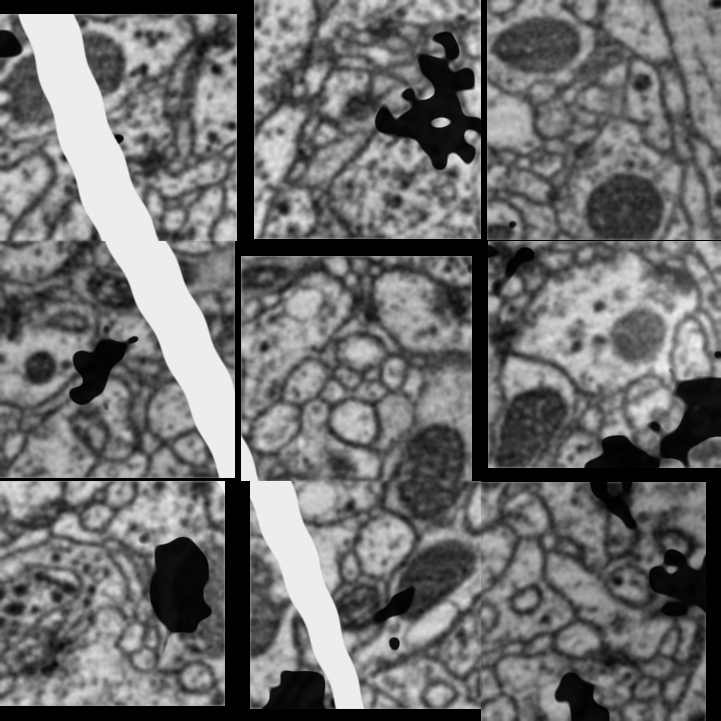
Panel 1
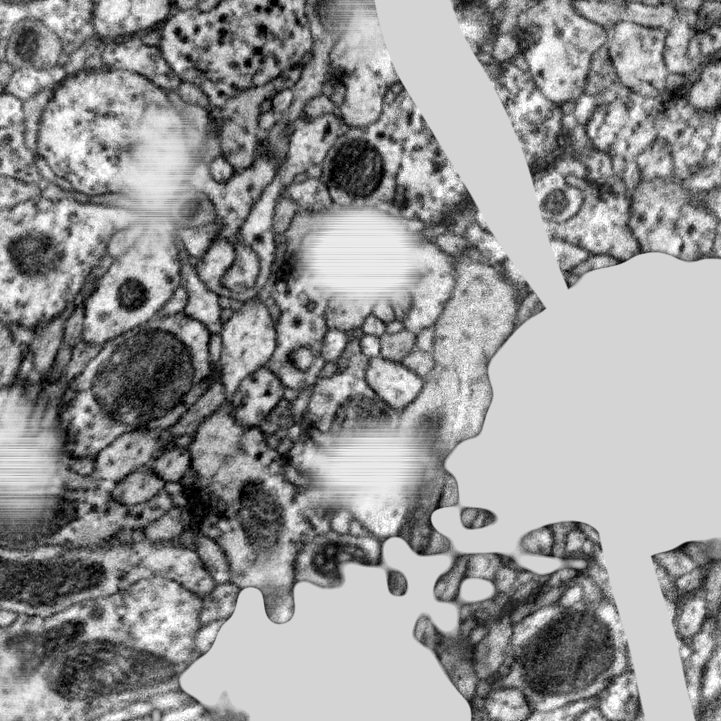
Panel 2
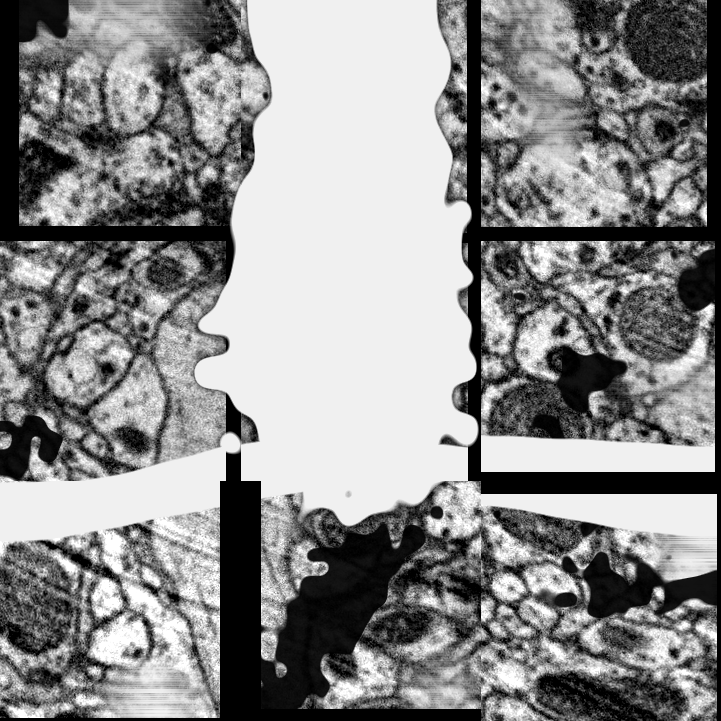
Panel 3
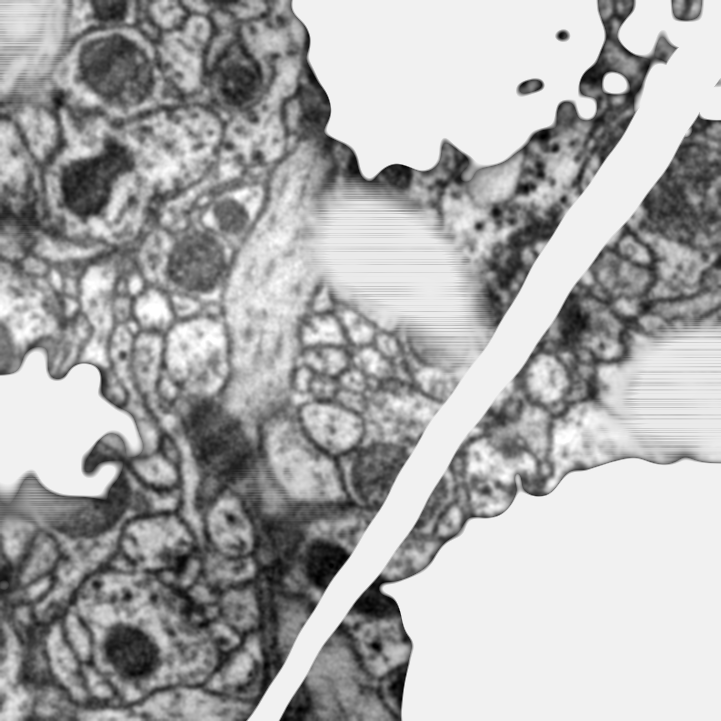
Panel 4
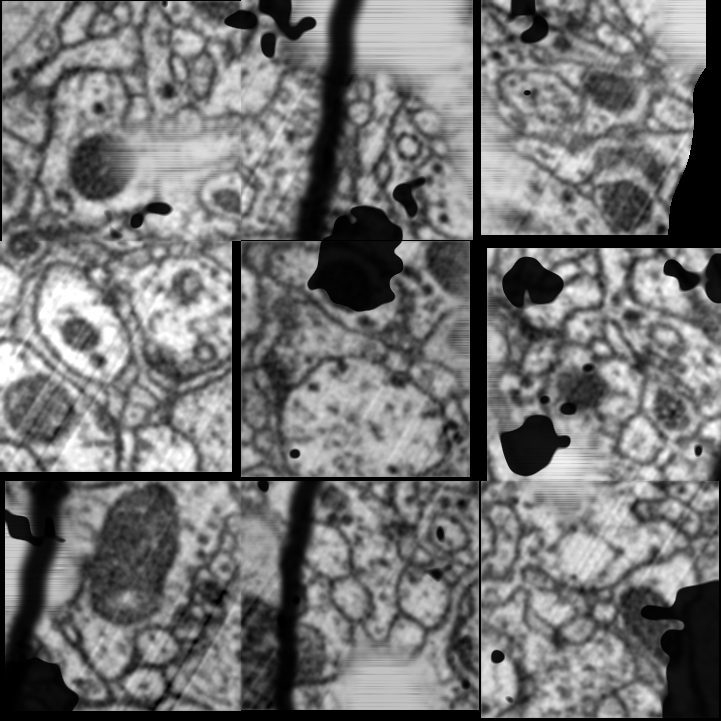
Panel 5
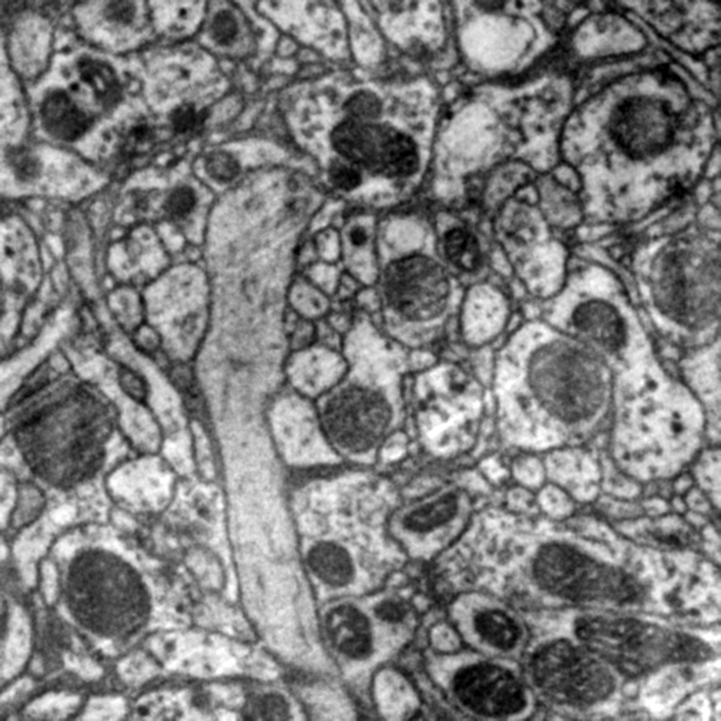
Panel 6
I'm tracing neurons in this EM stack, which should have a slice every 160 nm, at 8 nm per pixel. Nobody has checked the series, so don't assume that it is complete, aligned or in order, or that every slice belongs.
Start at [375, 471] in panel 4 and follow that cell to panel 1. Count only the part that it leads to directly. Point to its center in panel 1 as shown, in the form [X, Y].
[316, 453]

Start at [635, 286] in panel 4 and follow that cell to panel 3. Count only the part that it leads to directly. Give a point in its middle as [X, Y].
[505, 266]

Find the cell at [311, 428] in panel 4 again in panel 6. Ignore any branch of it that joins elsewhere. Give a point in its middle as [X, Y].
[314, 370]

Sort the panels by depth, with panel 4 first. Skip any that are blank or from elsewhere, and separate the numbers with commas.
4, 6, 3, 2, 5, 1

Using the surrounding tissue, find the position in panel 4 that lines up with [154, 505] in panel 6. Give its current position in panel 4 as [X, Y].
[175, 564]

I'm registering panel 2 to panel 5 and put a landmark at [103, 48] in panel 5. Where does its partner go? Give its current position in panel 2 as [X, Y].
[703, 73]

